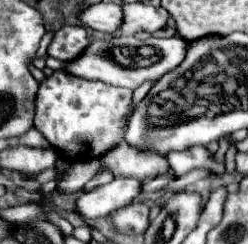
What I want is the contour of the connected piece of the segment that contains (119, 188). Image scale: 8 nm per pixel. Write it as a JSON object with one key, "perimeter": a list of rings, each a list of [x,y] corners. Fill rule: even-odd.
{"perimeter":[[[114,177],[112,183],[96,187],[88,193],[82,193],[82,197],[76,203],[76,211],[84,215],[86,219],[106,217],[114,209],[120,209],[128,203],[132,203],[140,195],[140,179],[136,177]]]}

